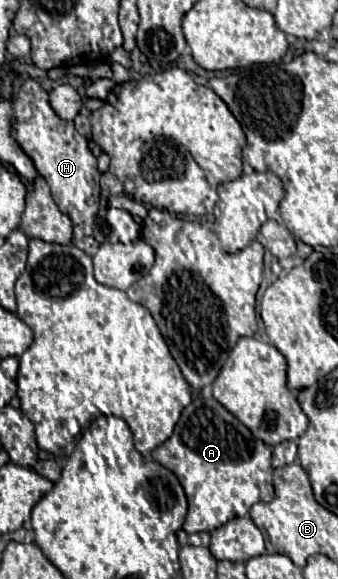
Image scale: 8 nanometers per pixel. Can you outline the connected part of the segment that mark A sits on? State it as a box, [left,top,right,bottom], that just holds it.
[153,398,273,534]

